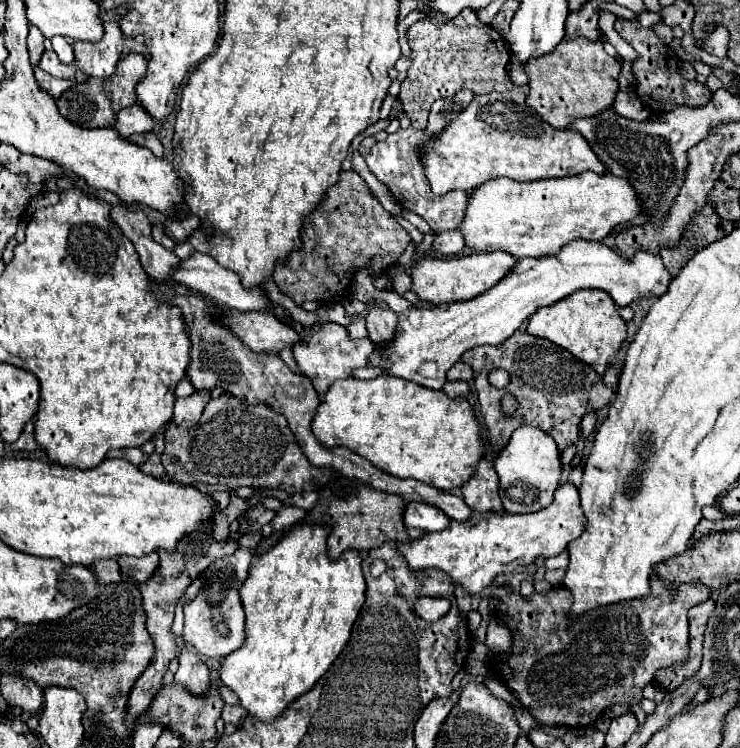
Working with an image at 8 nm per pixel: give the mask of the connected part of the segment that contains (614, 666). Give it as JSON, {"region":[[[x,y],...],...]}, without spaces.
{"region":[[[654,575],[650,579],[650,593],[640,599],[622,601],[606,607],[596,607],[586,613],[570,615],[572,593],[566,587],[554,587],[548,595],[532,593],[530,601],[522,599],[520,593],[512,593],[508,585],[492,591],[500,599],[496,617],[510,627],[514,633],[514,651],[506,663],[496,667],[498,679],[514,691],[518,701],[542,723],[584,727],[595,723],[610,705],[616,703],[640,703],[642,689],[654,681],[654,673],[662,667],[684,665],[688,661],[688,609],[710,599],[712,591],[704,585],[680,587],[678,591],[666,589],[666,585]]]}

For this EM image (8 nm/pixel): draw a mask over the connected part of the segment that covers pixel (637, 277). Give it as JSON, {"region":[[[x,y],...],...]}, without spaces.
{"region":[[[570,241],[558,255],[518,259],[510,273],[502,277],[502,283],[484,291],[478,299],[440,303],[430,309],[410,307],[398,313],[394,339],[376,345],[368,357],[368,365],[382,367],[388,375],[430,389],[442,389],[446,371],[464,351],[474,349],[476,345],[500,345],[540,307],[552,305],[580,289],[606,291],[618,307],[626,307],[644,297],[662,297],[668,291],[670,281],[672,275],[656,253],[638,251],[632,259],[626,259],[598,241]]]}

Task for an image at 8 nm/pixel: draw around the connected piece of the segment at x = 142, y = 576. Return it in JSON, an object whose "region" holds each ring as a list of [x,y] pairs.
{"region":[[[150,553],[144,557],[122,557],[120,555],[116,561],[118,561],[122,573],[126,571],[126,575],[130,575],[138,583],[144,583],[146,579],[150,579],[150,575],[158,567],[158,555],[156,553]]]}

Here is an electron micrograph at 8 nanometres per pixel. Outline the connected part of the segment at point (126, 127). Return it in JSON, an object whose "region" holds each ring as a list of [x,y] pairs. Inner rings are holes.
{"region":[[[138,103],[118,111],[118,115],[114,119],[114,129],[118,131],[118,135],[122,135],[122,139],[128,139],[132,133],[152,131],[154,125],[156,125],[156,121],[150,119],[150,115],[146,115],[146,111],[142,111],[142,107]]]}

